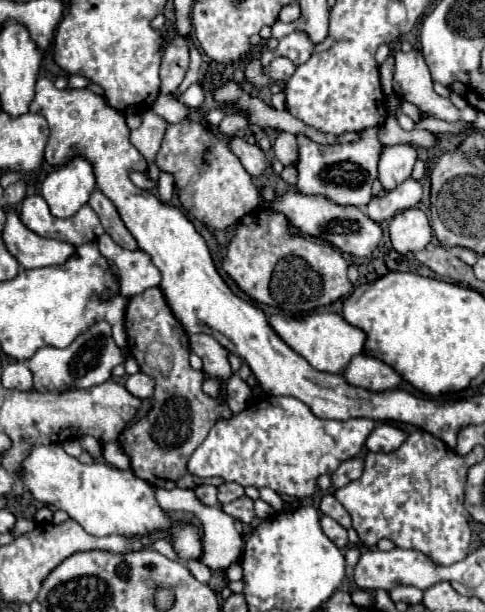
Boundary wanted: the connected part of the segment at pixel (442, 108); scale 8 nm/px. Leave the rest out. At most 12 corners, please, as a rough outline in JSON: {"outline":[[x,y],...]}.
{"outline":[[419,50],[395,52],[395,94],[423,116],[461,118]]}

